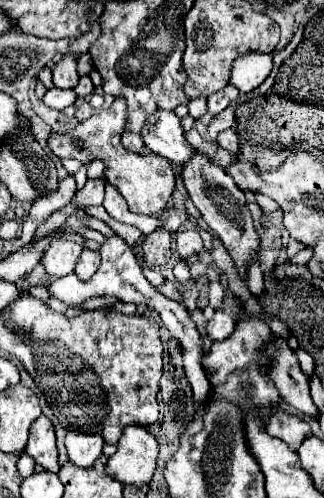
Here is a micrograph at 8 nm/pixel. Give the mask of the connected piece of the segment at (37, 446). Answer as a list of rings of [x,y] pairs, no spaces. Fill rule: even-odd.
[[[40,417],[40,421],[34,421],[30,429],[30,441],[26,445],[26,453],[34,457],[36,465],[40,465],[44,471],[58,473],[58,449],[56,449],[56,435],[54,427],[48,417]]]

